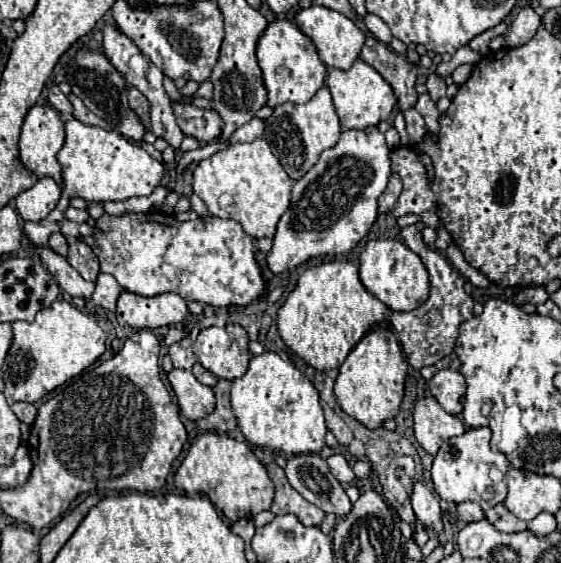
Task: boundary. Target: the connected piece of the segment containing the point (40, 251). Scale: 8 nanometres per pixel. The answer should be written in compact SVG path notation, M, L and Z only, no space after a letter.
M34 246L34 252L40 256L40 260L46 264L50 274L58 280L60 288L68 292L70 296L80 296L88 300L94 292L94 284L86 282L70 264L64 256L52 252L48 246Z

